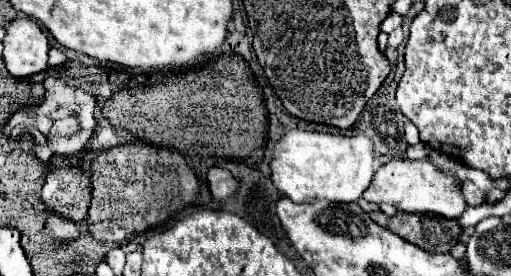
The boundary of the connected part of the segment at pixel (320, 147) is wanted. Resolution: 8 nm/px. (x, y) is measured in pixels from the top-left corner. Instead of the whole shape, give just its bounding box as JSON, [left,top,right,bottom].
[272,129,374,202]

